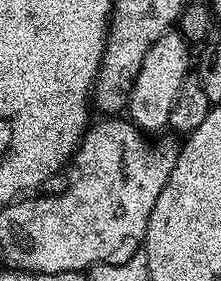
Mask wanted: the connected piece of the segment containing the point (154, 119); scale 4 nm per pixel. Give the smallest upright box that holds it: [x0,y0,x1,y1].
[129,31,193,130]

